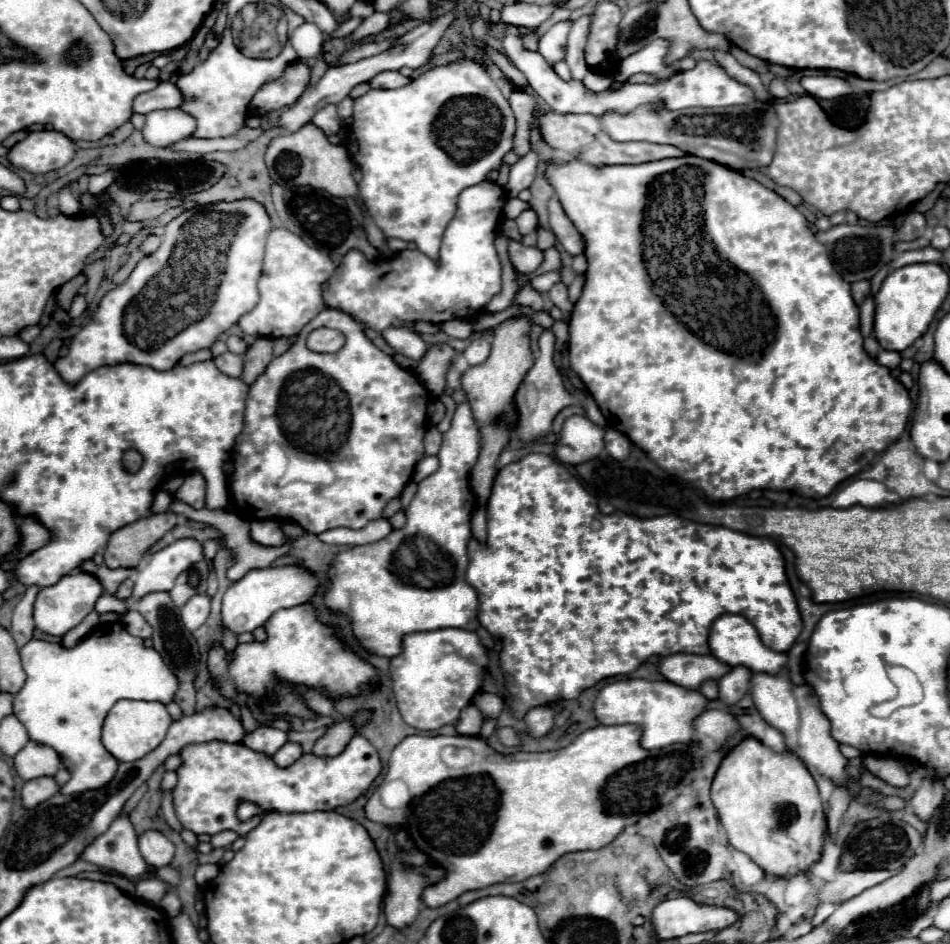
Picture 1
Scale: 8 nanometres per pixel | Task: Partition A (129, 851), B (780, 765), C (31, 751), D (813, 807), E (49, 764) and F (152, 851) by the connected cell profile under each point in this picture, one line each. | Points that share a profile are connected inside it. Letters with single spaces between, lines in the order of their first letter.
A
B D
C E
F

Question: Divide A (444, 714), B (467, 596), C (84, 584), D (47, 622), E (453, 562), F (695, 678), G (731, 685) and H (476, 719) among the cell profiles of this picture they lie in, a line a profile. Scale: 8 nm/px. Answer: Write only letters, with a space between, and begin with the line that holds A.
A
B E
C D
F
G
H

